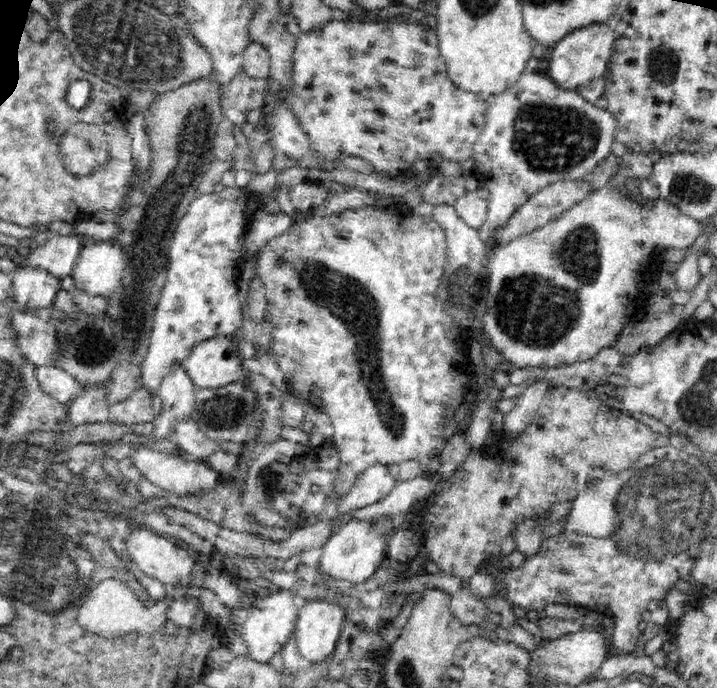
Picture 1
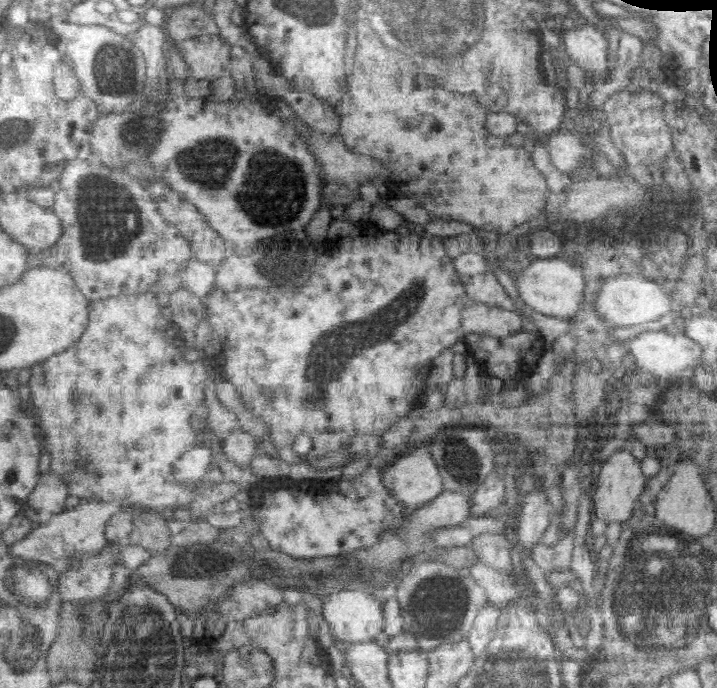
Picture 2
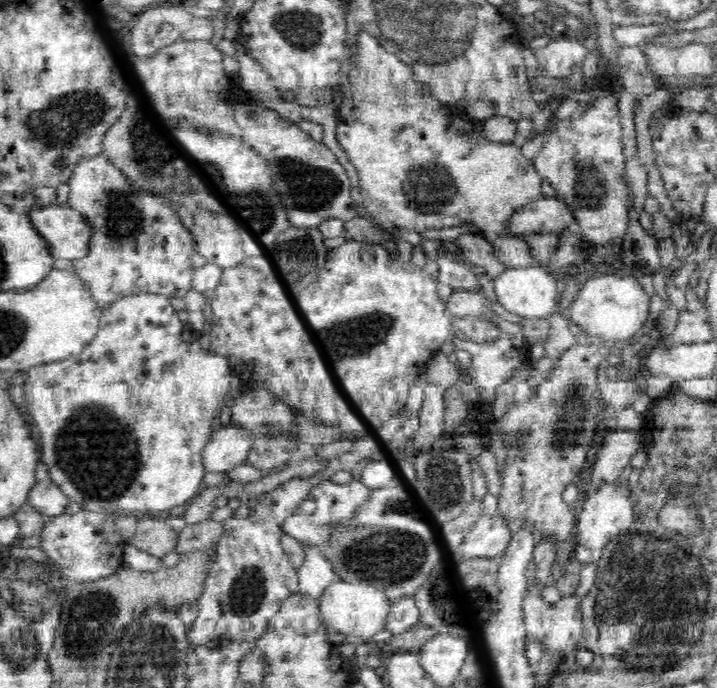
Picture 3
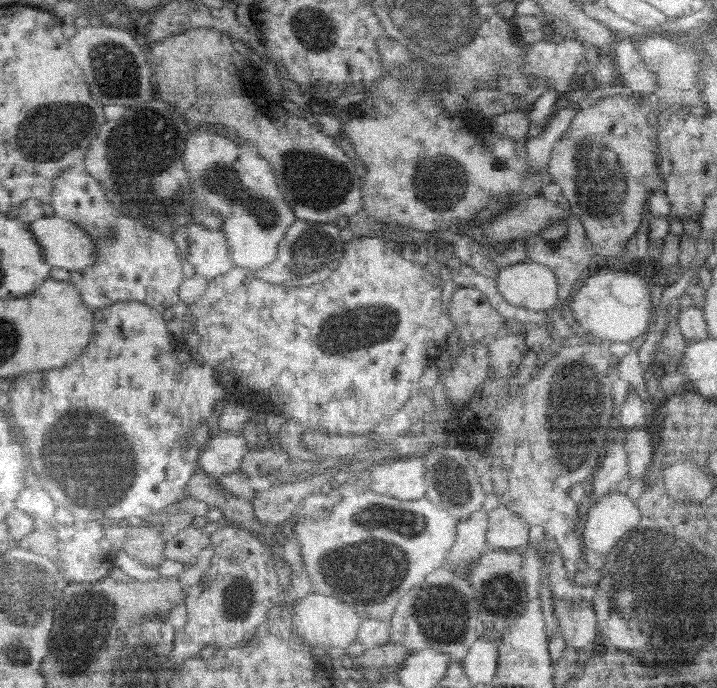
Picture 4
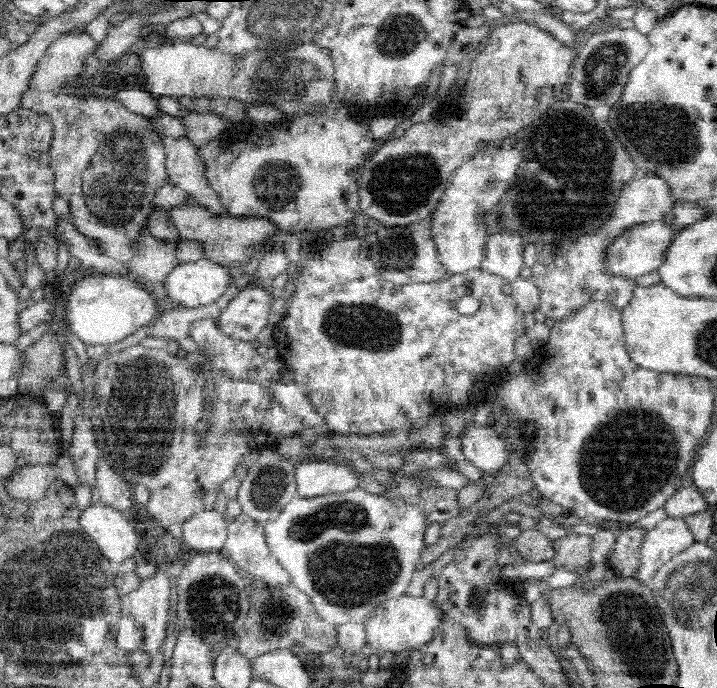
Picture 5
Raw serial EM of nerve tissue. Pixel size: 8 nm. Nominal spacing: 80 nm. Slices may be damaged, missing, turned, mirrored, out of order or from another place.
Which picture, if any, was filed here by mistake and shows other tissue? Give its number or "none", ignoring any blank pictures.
none

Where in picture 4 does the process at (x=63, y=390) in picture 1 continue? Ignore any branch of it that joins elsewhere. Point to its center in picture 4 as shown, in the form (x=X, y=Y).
(x=480, y=664)

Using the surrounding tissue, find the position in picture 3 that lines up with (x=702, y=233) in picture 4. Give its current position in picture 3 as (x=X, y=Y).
(x=696, y=237)

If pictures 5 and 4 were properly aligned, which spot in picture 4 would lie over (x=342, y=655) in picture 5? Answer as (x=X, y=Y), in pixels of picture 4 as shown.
(x=374, y=655)

